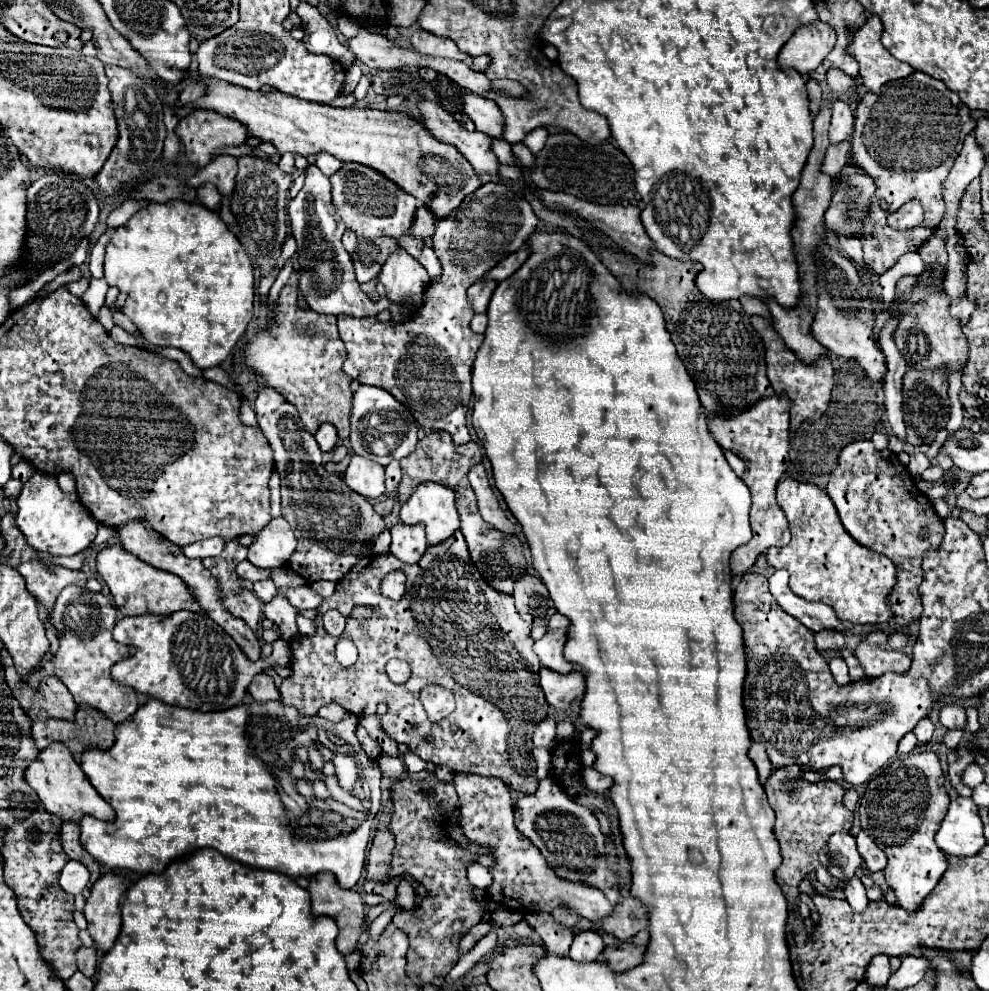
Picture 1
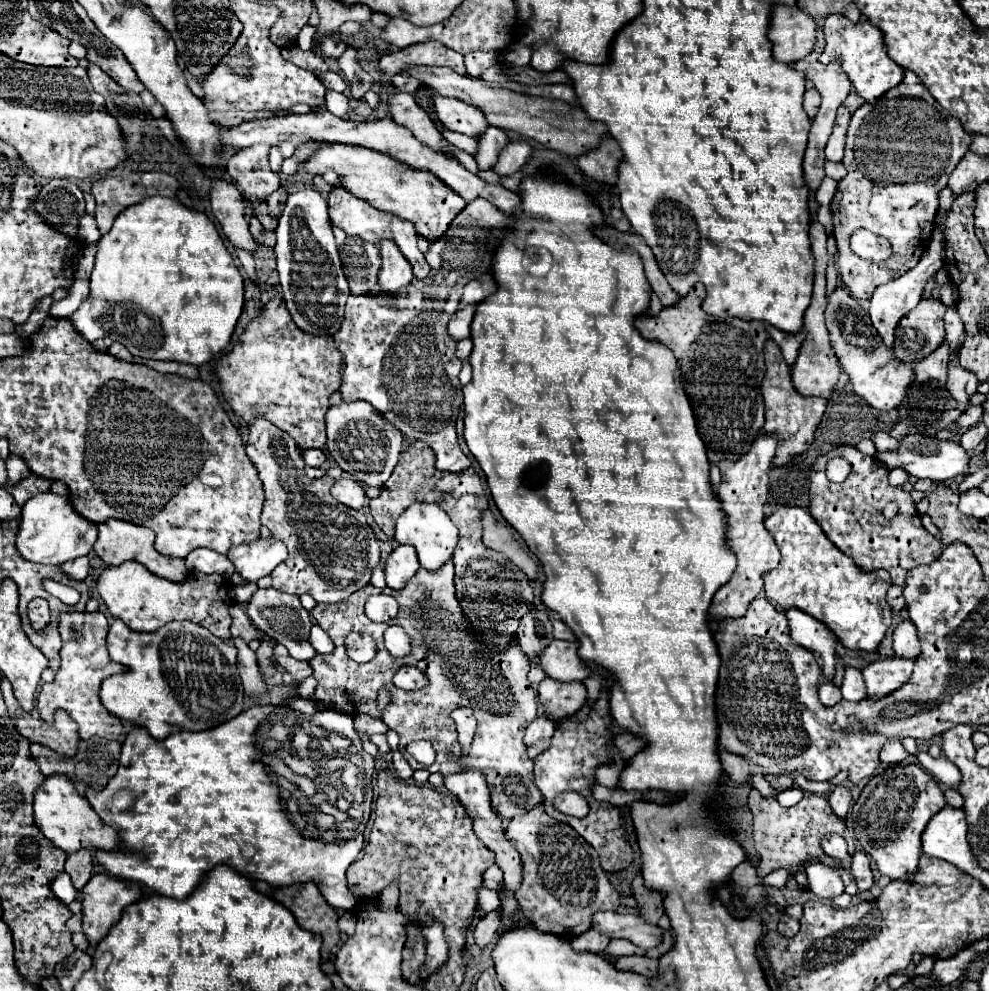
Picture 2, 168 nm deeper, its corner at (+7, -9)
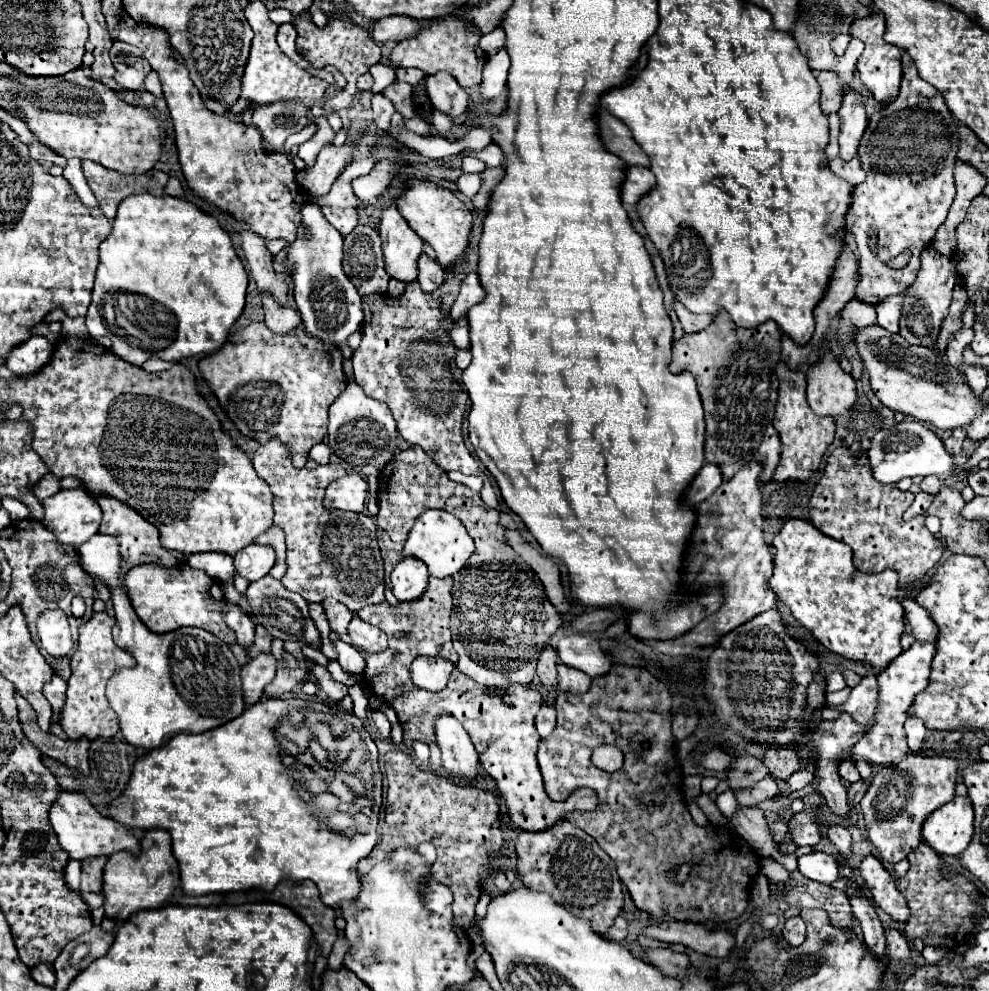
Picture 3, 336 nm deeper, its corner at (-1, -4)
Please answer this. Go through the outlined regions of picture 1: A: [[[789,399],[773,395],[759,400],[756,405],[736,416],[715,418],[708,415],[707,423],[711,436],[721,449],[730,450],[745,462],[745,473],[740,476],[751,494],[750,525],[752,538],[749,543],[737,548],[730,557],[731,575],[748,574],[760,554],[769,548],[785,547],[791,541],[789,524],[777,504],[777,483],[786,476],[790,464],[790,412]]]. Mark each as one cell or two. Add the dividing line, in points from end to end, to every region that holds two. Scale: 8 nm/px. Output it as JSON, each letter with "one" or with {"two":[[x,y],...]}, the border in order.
{"A":"one"}

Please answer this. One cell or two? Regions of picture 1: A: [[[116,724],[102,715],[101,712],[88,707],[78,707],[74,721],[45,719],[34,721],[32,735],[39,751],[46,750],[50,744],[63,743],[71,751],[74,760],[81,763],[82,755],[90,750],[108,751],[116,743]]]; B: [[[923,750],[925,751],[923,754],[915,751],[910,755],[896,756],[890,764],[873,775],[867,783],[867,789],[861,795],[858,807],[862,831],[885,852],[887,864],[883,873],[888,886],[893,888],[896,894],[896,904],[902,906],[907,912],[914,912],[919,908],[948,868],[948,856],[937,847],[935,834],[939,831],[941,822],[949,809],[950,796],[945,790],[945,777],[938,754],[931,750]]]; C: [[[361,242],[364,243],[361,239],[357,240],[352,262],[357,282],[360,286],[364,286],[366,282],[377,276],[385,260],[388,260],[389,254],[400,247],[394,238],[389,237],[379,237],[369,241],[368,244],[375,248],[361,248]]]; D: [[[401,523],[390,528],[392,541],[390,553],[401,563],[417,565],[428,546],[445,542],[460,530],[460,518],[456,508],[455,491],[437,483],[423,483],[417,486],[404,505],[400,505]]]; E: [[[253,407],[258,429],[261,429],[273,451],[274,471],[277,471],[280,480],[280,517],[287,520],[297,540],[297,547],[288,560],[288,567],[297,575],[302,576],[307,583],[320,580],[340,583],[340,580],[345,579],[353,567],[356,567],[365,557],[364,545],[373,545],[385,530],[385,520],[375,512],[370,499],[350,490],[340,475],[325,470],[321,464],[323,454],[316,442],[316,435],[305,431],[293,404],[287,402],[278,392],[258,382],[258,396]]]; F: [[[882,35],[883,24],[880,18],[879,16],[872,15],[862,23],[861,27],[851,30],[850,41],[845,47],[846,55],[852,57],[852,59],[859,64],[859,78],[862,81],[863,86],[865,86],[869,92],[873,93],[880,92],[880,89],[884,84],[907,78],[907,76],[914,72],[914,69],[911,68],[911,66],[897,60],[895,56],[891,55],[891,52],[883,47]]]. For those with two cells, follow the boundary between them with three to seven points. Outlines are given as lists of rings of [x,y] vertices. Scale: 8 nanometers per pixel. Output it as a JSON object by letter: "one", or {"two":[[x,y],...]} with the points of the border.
{"A":"one","B":"one","C":"one","D":{"two":[[401,523],[409,525],[420,523],[425,529],[425,539],[428,545]]},"E":"one","F":"one"}

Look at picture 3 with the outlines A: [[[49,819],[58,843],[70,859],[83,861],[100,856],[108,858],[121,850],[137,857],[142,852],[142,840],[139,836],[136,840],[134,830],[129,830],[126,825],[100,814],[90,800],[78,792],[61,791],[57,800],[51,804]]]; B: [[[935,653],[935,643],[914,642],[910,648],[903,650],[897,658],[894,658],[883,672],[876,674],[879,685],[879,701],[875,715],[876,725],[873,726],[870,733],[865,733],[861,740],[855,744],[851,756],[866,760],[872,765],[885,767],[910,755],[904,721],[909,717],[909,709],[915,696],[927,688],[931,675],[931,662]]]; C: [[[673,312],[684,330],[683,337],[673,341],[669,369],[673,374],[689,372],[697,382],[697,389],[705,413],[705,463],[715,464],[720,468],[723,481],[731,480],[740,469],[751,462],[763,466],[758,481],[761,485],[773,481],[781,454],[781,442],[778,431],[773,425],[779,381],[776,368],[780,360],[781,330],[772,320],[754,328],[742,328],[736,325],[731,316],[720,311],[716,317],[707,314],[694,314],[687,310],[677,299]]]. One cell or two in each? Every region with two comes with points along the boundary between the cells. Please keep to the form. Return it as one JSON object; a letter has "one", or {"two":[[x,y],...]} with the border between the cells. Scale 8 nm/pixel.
{"A":"one","B":"one","C":{"two":[[714,317],[704,329],[693,333],[685,333]]}}

